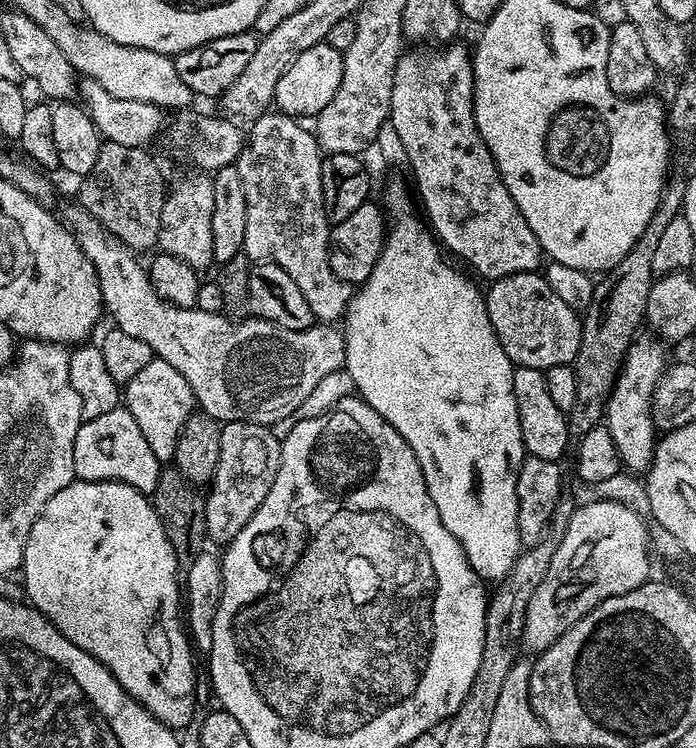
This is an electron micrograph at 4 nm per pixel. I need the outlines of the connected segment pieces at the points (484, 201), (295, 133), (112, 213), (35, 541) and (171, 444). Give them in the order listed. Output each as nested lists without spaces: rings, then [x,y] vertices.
[[[459,43],[435,50],[405,51],[401,55],[394,70],[388,120],[402,141],[407,167],[412,167],[412,176],[416,179],[415,195],[418,200],[420,195],[424,203],[423,215],[437,241],[449,253],[461,256],[477,272],[477,277],[485,276],[488,282],[519,272],[535,272],[541,267],[540,243],[534,238],[534,230],[530,230],[530,222],[522,218],[522,210],[510,198],[510,190],[506,190],[498,166],[478,130],[474,116],[472,52],[469,45],[467,48]]]
[[[269,110],[257,120],[251,121],[246,132],[244,149],[235,166],[242,174],[242,190],[246,190],[246,238],[243,255],[253,262],[267,262],[282,266],[290,278],[294,278],[298,290],[302,290],[313,317],[320,322],[336,322],[348,311],[353,298],[353,285],[342,282],[330,270],[328,234],[330,225],[322,202],[322,153],[315,135],[303,128],[294,116],[286,116],[279,110]]]
[[[118,142],[101,143],[98,159],[95,160],[90,174],[86,174],[79,181],[79,207],[86,209],[107,232],[114,234],[114,238],[118,238],[137,254],[143,254],[147,248],[155,249],[158,245],[158,226],[162,219],[162,206],[166,195],[164,172],[160,169],[159,162],[148,151],[147,147],[118,146]]]
[[[73,480],[62,490],[58,490],[58,494],[54,494],[54,498],[50,498],[50,502],[46,502],[42,514],[34,522],[24,551],[23,572],[24,592],[28,595],[27,603],[31,607],[37,608],[67,640],[74,642],[74,646],[86,650],[86,654],[90,654],[99,664],[106,666],[106,670],[110,670],[110,674],[114,674],[118,683],[150,715],[158,718],[158,722],[162,722],[173,730],[187,729],[188,725],[193,723],[195,716],[192,715],[198,711],[196,702],[197,669],[192,668],[192,652],[188,649],[188,640],[184,637],[183,630],[180,629],[180,620],[182,624],[182,584],[176,580],[175,552],[171,549],[166,530],[163,529],[163,524],[153,508],[151,499],[145,493],[134,490],[134,486],[126,486],[113,480],[103,480],[102,482]]]
[[[155,358],[135,378],[130,378],[128,384],[123,385],[122,404],[130,414],[134,414],[134,422],[138,422],[142,429],[150,451],[161,462],[171,461],[175,457],[180,431],[198,408],[190,382],[186,382],[186,378],[182,378],[182,374],[178,374],[170,362]]]

